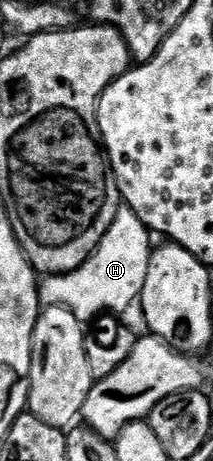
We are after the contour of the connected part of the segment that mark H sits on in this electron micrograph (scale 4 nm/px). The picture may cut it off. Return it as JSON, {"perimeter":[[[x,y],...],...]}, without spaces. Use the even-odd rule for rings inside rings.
{"perimeter":[[[125,203],[119,204],[112,227],[100,239],[94,254],[82,266],[71,273],[46,275],[38,286],[38,300],[43,306],[64,307],[76,315],[76,319],[89,323],[93,317],[111,309],[122,313],[130,304],[137,302],[142,295],[144,279],[148,279],[148,263],[152,252],[150,229]]]}

